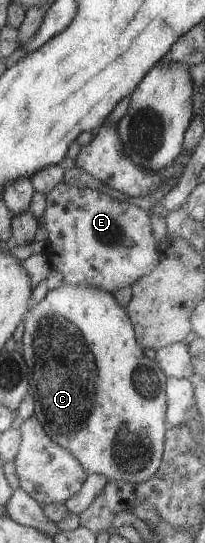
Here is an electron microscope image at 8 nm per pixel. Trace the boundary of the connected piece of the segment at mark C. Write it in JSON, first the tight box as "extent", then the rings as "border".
{"extent":[21,282,169,484],"border":[[[62,282],[59,287],[47,291],[38,303],[31,303],[23,315],[23,329],[23,349],[21,349],[23,359],[27,363],[31,363],[35,359],[35,367],[31,367],[31,379],[29,379],[31,395],[33,395],[33,403],[35,403],[33,415],[39,421],[39,425],[47,437],[70,451],[88,474],[99,474],[108,480],[121,480],[130,484],[138,484],[149,479],[159,467],[164,446],[164,431],[169,427],[165,415],[166,375],[154,361],[150,361],[143,354],[143,350],[134,336],[134,329],[126,309],[114,298],[114,294],[95,286],[71,285]]]}

